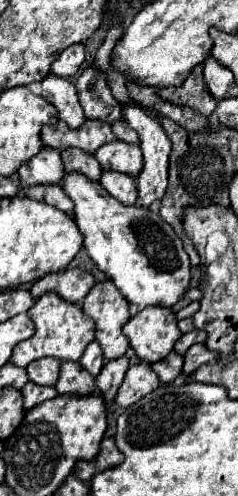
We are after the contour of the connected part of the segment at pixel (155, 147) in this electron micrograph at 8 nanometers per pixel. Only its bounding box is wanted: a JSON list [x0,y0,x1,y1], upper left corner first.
[123,104,171,208]

